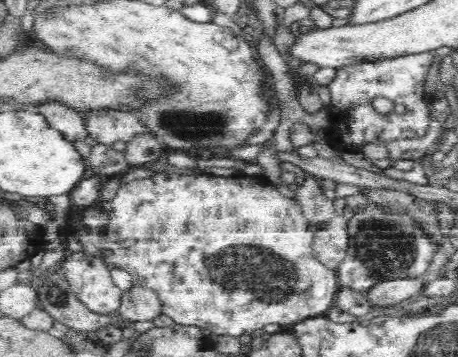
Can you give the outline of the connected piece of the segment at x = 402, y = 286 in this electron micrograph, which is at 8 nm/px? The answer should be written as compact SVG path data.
M396 278L374 284L364 291L366 298L374 305L389 307L418 293L424 288L421 278Z

